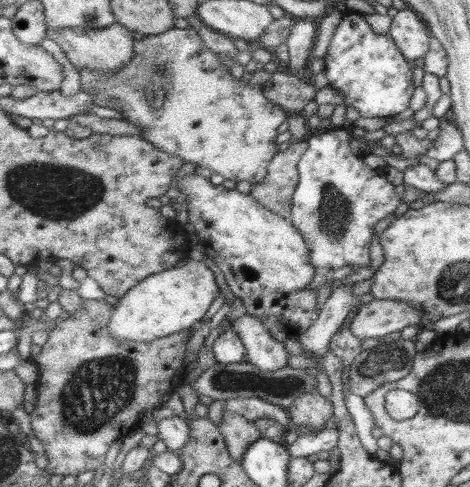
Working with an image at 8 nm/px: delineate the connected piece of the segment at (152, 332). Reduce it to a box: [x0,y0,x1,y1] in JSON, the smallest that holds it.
[108,258,220,342]

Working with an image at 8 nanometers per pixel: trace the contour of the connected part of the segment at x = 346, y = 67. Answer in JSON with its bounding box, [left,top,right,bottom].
[324,10,415,117]

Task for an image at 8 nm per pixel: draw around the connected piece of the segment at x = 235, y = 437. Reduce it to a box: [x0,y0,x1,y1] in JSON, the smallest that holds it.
[219,412,261,463]

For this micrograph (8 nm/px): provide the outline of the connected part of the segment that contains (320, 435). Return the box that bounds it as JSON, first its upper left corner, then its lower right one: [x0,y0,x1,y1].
[286,425,339,457]

